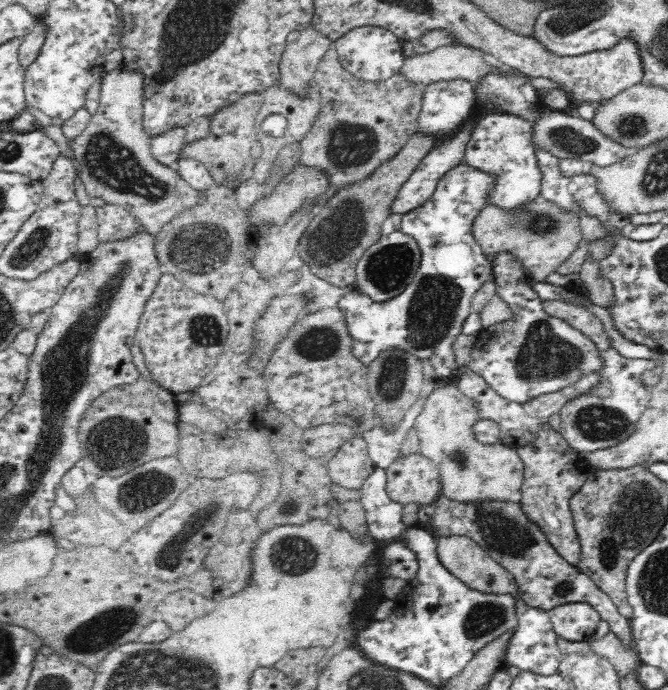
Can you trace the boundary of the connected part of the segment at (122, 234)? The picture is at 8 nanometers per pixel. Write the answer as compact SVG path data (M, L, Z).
M106 203L95 210L100 243L124 241L141 231L141 225L136 218L121 206Z

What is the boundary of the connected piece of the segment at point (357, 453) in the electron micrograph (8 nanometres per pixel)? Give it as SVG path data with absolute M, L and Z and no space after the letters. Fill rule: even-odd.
M352 437L338 446L337 453L328 463L332 482L348 489L360 489L363 480L370 476L373 462L362 437Z

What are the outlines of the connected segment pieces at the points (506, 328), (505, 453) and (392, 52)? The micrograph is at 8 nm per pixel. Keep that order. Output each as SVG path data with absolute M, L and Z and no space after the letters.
M505 253L492 260L495 272L493 280L497 284L496 293L500 294L500 297L515 310L516 318L504 324L483 328L476 336L477 341L472 348L471 362L466 368L480 375L502 398L520 404L574 385L586 374L599 373L605 366L605 359L602 350L598 348L598 344L592 340L592 337L568 326L564 319L550 317L543 311L539 296L528 285L525 269L516 257Z
M457 374L437 377L432 392L426 396L422 412L413 422L412 428L417 434L419 452L400 454L385 470L387 474L388 496L393 502L404 506L412 502L420 504L425 510L430 509L440 492L458 502L482 502L488 499L521 500L521 486L524 480L524 461L514 450L502 444L487 445L480 442L475 435L475 424L482 420L479 402L468 395L458 386Z
M362 26L343 34L332 43L340 62L356 77L366 81L375 81L391 77L398 73L403 65L403 41L390 30L378 26Z

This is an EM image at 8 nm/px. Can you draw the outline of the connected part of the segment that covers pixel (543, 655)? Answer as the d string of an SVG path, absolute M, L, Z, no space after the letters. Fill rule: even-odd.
M526 608L519 617L519 622L513 636L508 640L505 650L505 666L514 665L521 671L531 670L536 674L556 674L563 658L557 644L557 634L554 632L550 615L545 610Z

